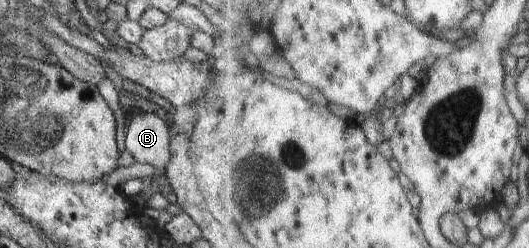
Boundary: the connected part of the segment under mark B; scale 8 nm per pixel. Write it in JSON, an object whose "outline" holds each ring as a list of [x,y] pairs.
{"outline":[[[139,110],[125,133],[126,149],[139,163],[165,168],[170,162],[171,129],[157,114]]]}

